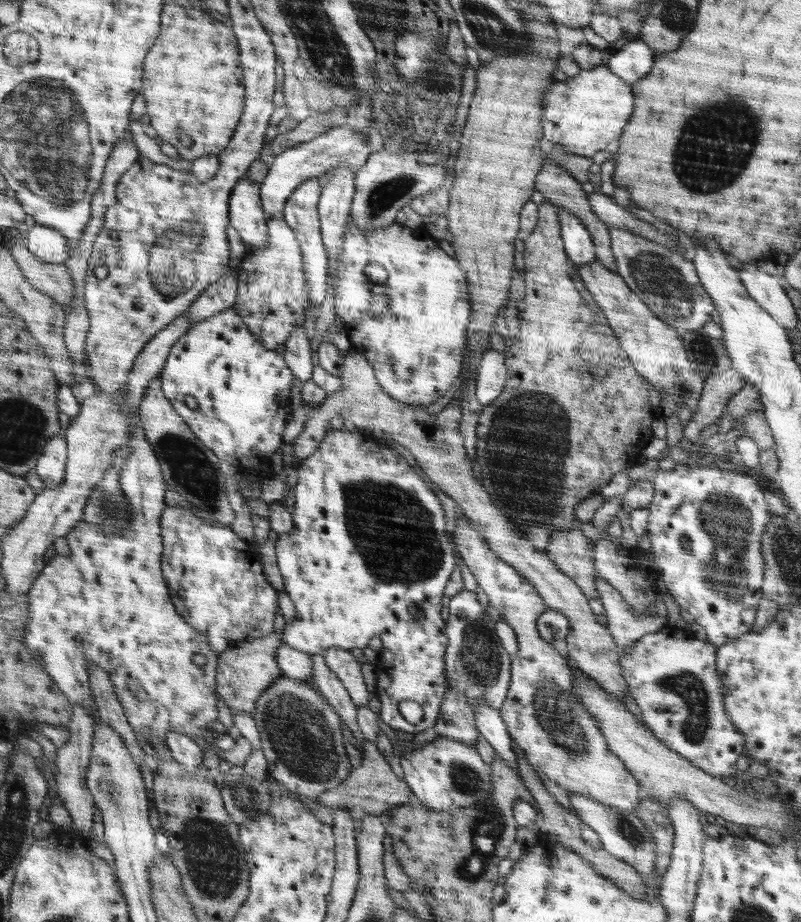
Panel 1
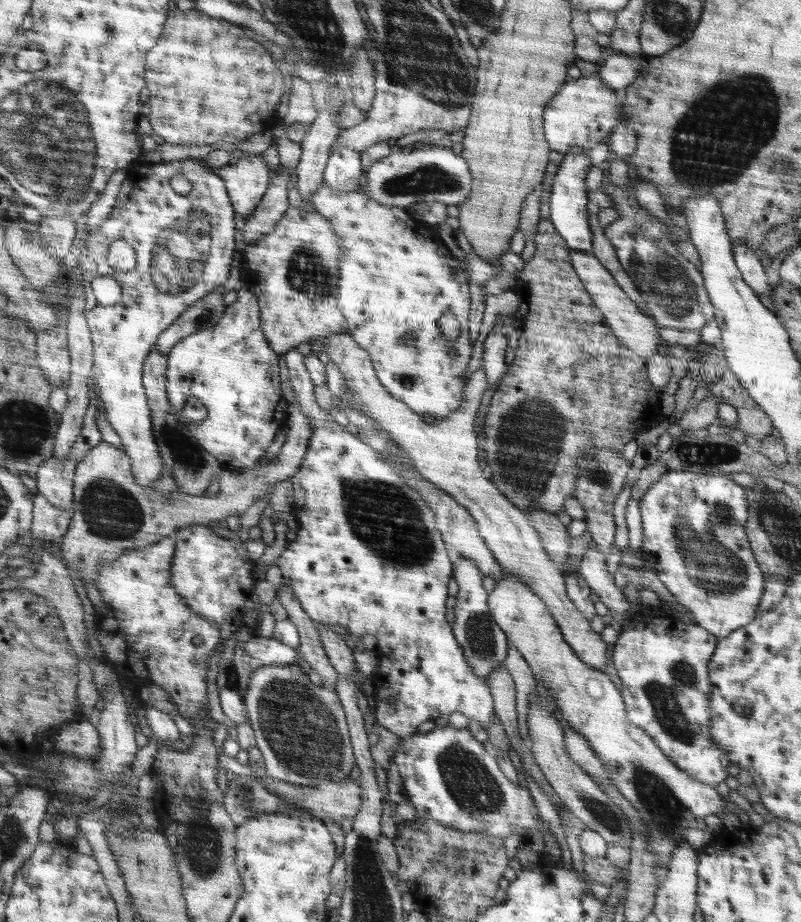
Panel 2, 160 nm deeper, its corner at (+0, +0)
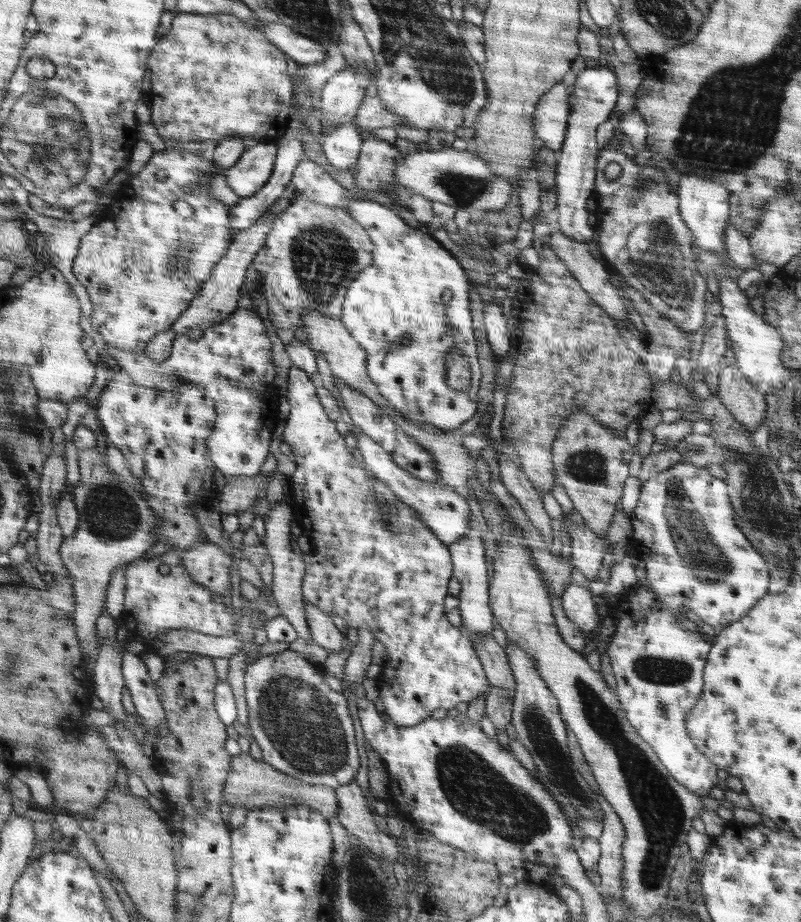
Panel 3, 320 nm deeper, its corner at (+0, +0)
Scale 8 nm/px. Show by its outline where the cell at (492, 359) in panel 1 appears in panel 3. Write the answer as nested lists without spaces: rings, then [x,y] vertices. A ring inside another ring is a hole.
[[[495,297],[483,307],[483,321],[487,339],[496,360],[502,360],[510,350],[510,337],[502,304]]]

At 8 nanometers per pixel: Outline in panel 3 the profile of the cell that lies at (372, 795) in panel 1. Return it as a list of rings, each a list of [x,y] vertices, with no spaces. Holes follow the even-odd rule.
[[[245,753],[233,757],[222,794],[228,806],[243,804],[250,811],[264,807],[284,810],[294,805],[306,805],[332,820],[336,818],[338,810],[334,788],[302,782]]]

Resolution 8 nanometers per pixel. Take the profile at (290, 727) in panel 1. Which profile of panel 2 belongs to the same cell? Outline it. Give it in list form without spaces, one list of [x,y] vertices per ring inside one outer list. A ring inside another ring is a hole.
[[[298,663],[288,665],[262,665],[251,672],[244,693],[249,723],[255,734],[255,745],[261,750],[265,772],[274,778],[295,784],[316,786],[324,782],[340,782],[349,778],[357,760],[351,745],[350,728],[342,700],[328,687],[314,686],[302,672]]]

